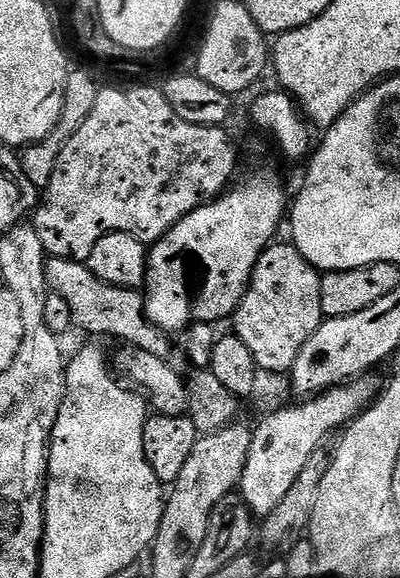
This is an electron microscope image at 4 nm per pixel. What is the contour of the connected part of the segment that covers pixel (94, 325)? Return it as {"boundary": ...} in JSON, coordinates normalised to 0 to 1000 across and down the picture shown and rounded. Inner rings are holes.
{"boundary":[[[153,443],[125,445],[115,457],[115,488],[120,500],[143,509],[153,509],[153,516],[163,516],[163,522],[173,528],[173,536],[183,536],[183,562],[190,569],[200,567],[208,574],[233,574],[243,581],[280,581],[288,588],[308,588],[310,597],[335,599],[363,606],[373,612],[393,612],[393,619],[403,619],[413,626],[423,626],[423,633],[433,633],[433,640],[453,645],[468,661],[468,671],[478,678],[478,704],[473,718],[478,728],[493,737],[493,744],[503,751],[538,747],[560,735],[580,732],[590,725],[588,720],[598,713],[600,687],[588,683],[583,675],[573,675],[573,668],[563,668],[543,654],[543,647],[533,647],[515,637],[493,637],[468,625],[468,616],[458,609],[455,600],[428,597],[428,588],[415,573],[403,569],[378,554],[368,543],[368,522],[360,507],[345,498],[305,498],[283,491],[253,488],[253,481],[243,481],[243,474],[233,474],[233,467],[218,464],[215,455],[203,450],[165,450]]]}

